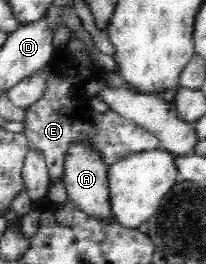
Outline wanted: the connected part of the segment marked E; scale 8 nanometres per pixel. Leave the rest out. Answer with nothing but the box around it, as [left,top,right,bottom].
[20,45,162,184]

